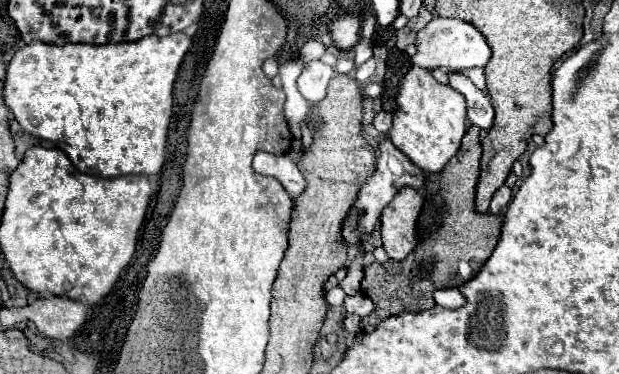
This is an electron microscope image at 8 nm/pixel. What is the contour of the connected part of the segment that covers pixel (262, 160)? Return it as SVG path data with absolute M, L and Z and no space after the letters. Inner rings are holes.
M256 152L254 170L258 174L278 178L292 198L304 192L304 176L296 168L296 164L288 158L288 154L274 156L274 154L268 154L268 152Z

